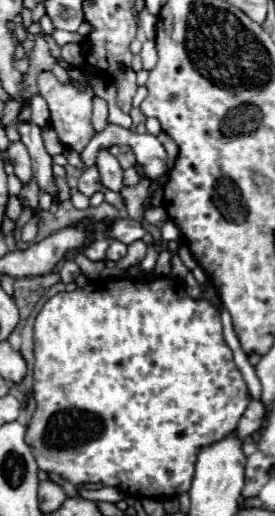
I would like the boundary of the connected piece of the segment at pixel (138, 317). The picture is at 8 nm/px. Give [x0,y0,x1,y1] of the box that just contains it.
[27,277,251,497]

